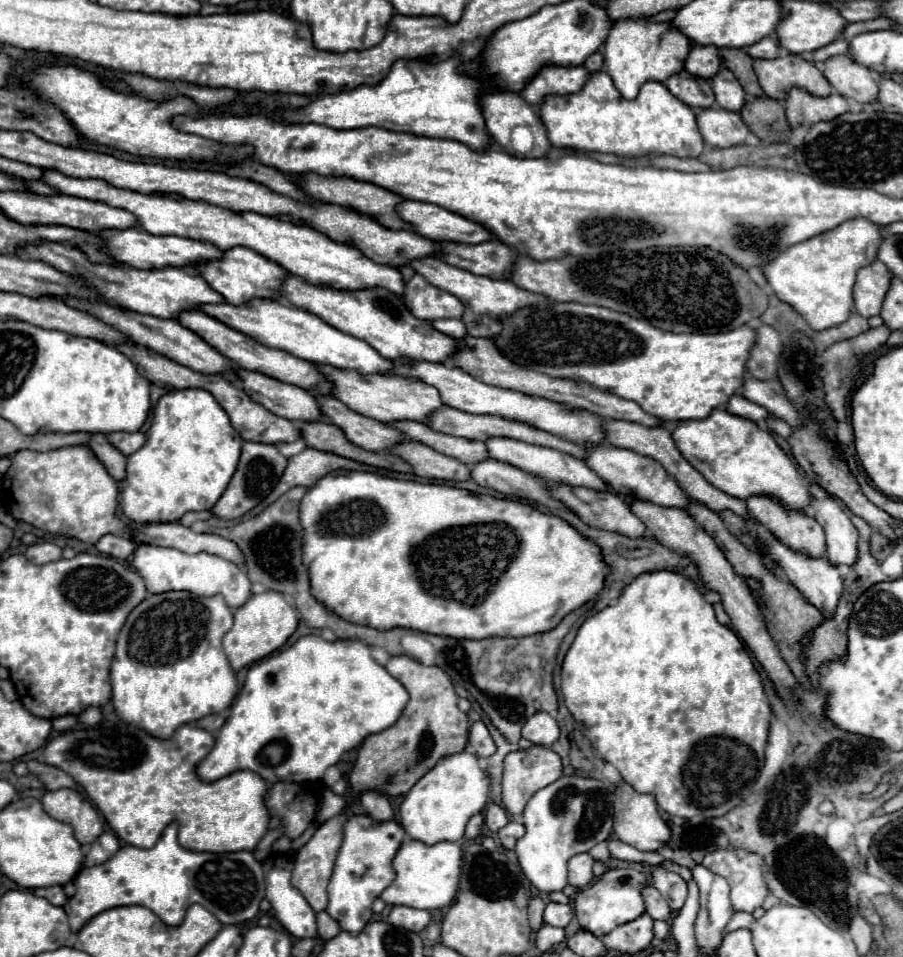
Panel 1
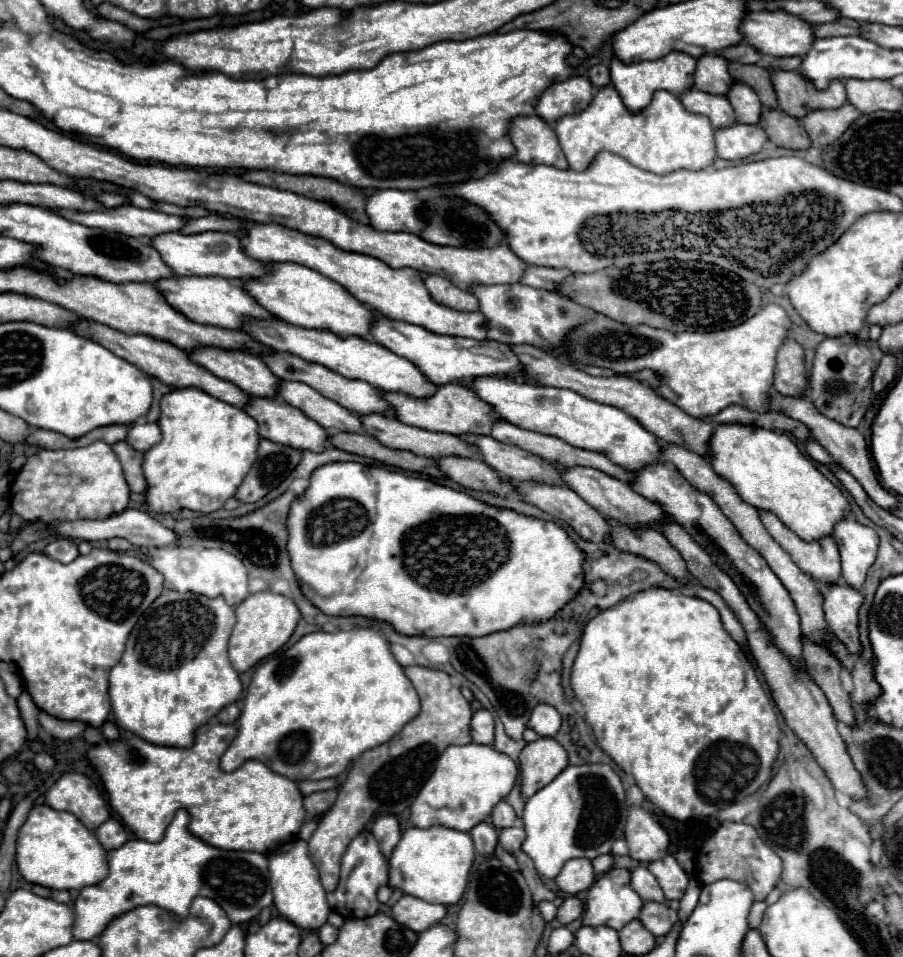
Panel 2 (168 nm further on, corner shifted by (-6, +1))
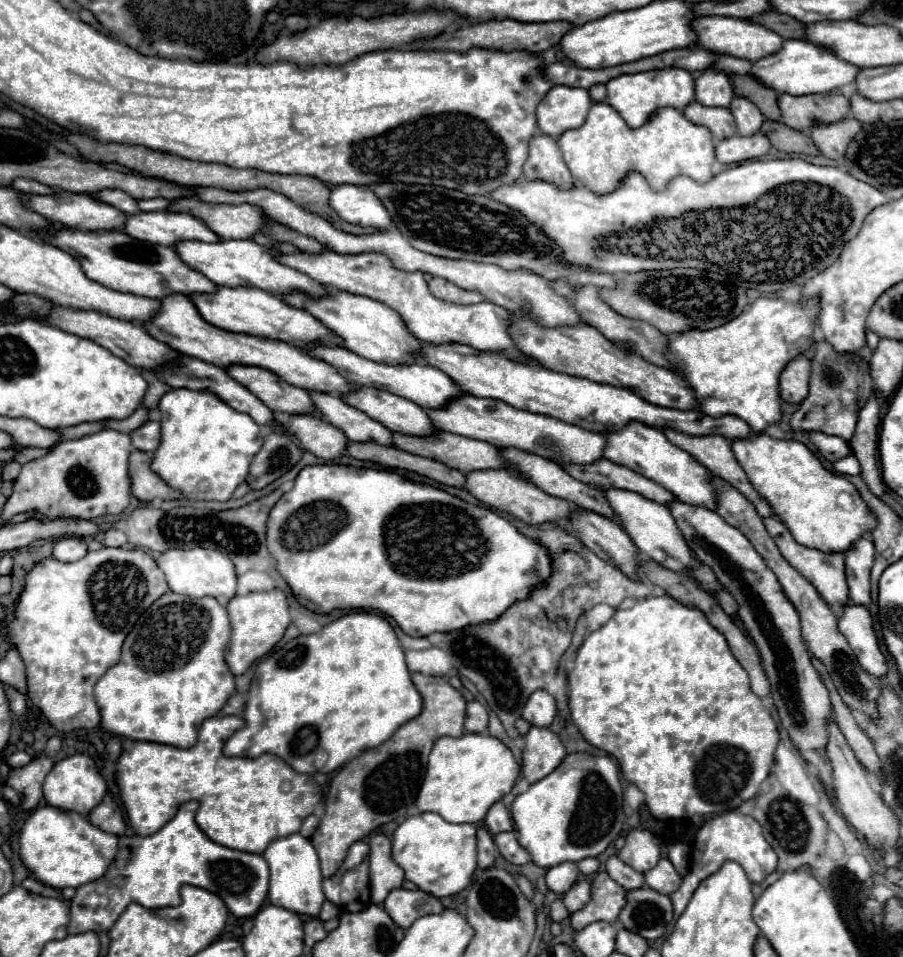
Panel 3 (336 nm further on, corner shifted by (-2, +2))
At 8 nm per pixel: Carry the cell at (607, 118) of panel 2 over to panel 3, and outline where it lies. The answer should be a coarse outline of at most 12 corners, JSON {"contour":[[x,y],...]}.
{"contour":[[609,103],[559,135],[599,195],[631,169],[655,191],[713,177],[711,131],[675,107],[631,129]]}

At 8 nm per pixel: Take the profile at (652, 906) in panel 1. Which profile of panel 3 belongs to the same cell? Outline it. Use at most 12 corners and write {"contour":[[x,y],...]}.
{"contour":[[619,857],[607,861],[607,873],[623,889],[641,889],[643,873]]}

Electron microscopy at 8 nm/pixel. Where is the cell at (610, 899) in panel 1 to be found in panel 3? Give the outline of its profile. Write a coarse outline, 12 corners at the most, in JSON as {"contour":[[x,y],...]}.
{"contour":[[603,871],[591,881],[591,901],[571,913],[579,931],[595,921],[617,923],[627,891]]}

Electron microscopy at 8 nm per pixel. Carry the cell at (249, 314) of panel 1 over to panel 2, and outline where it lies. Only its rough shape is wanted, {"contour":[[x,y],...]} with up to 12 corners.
{"contour":[[283,320],[243,330],[385,392],[427,398],[437,386],[413,362],[365,338]]}

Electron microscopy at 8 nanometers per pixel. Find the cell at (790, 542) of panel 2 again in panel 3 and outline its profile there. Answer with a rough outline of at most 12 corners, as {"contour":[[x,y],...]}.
{"contour":[[777,517],[767,533],[827,605],[849,601],[845,555],[799,545]]}

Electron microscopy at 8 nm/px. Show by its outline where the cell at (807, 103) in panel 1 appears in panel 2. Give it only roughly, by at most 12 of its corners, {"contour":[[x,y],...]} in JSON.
{"contour":[[843,104],[801,122],[817,146],[831,146],[861,114]]}

